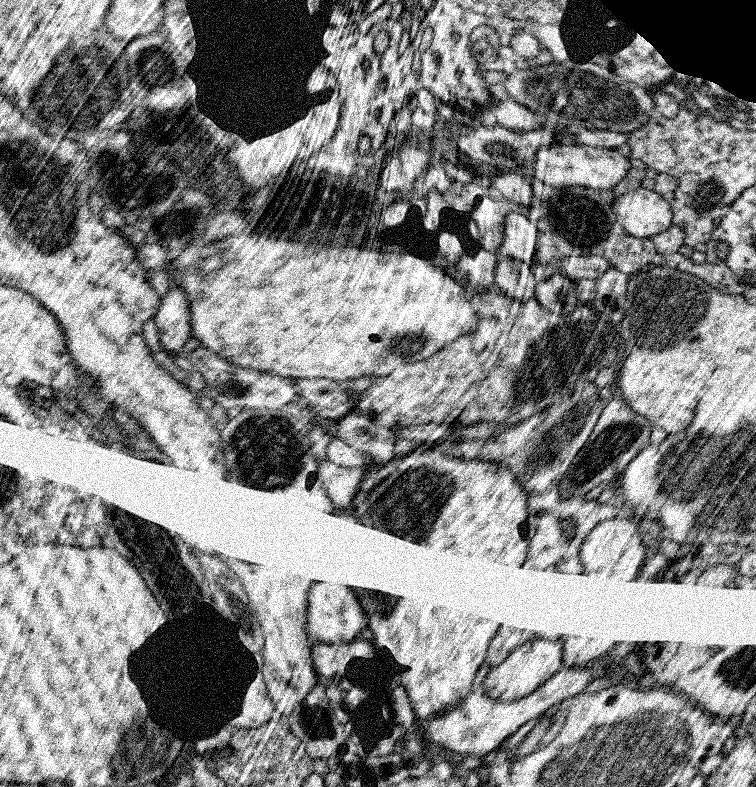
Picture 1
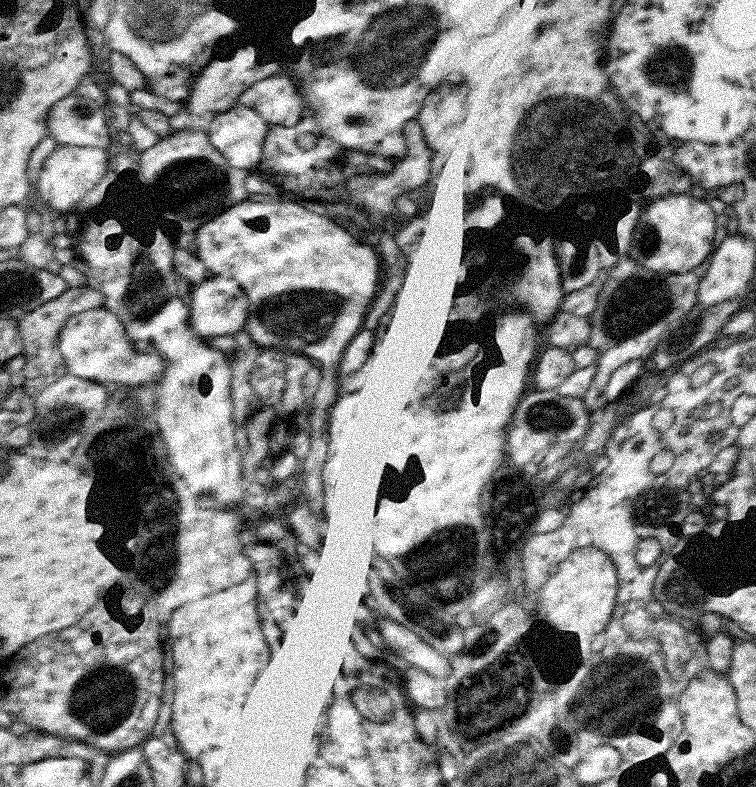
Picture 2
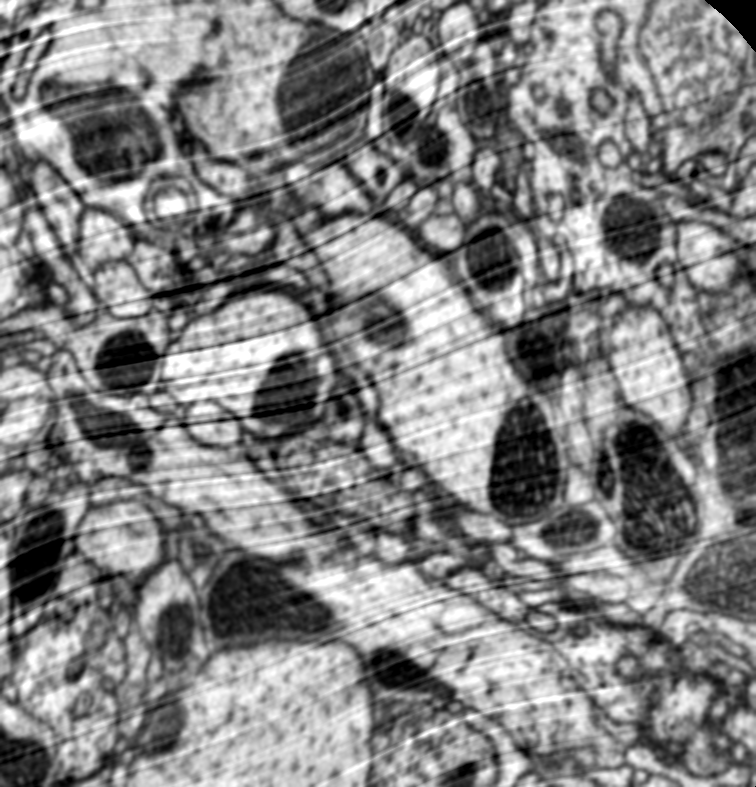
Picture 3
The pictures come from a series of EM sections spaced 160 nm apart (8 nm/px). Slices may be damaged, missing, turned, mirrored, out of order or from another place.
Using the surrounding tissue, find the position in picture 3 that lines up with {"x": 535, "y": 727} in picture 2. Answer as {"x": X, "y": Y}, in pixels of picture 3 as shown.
{"x": 712, "y": 536}

